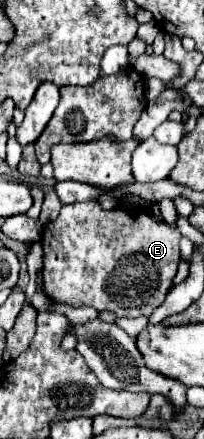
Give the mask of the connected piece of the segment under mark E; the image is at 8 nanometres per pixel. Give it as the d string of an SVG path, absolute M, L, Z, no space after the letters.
M97 201L63 205L59 217L45 225L41 245L45 253L45 293L57 301L73 307L91 305L97 311L113 311L117 317L149 317L163 301L179 263L179 229L157 221L149 211L127 211L123 207L105 211Z

